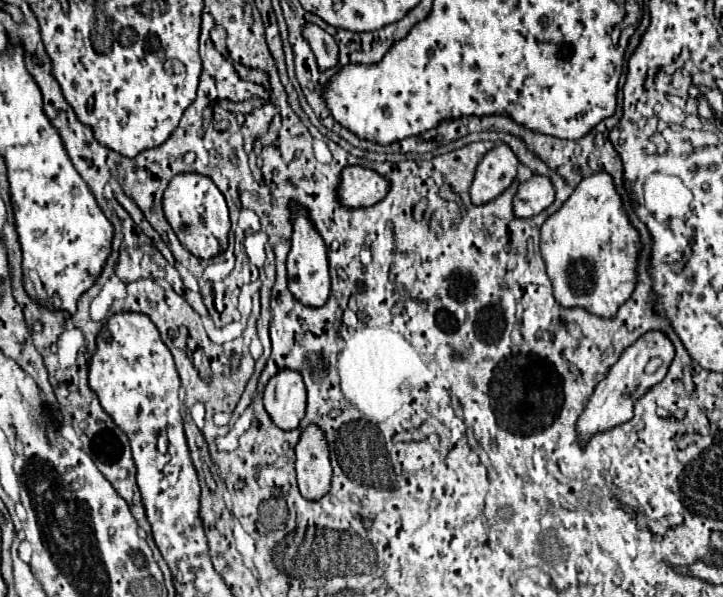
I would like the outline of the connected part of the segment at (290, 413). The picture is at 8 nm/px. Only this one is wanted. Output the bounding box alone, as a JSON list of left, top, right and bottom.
[263,370,307,428]

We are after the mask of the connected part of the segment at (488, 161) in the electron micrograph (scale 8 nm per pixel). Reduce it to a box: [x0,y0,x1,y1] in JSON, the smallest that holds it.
[471,144,519,204]

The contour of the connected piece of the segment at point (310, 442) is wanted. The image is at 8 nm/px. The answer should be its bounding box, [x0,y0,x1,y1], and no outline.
[295,424,331,500]

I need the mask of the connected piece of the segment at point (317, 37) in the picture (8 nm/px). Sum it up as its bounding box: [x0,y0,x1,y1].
[303,26,339,70]

